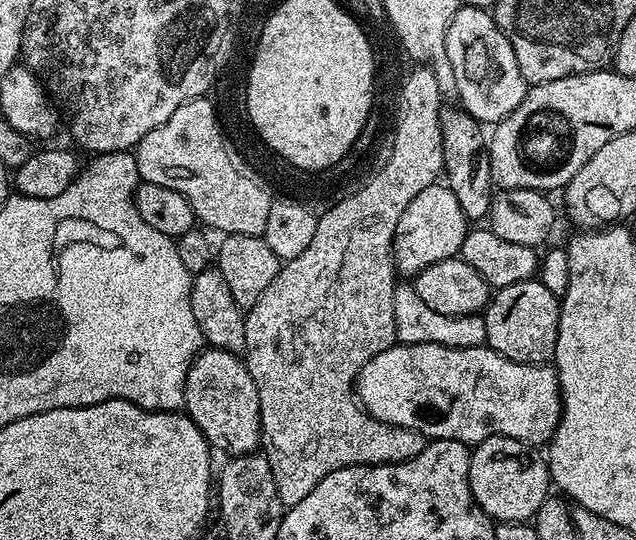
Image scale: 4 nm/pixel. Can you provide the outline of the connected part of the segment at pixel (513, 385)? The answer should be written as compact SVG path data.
M400 344L381 350L359 372L357 399L373 418L408 428L431 440L456 440L468 446L490 436L504 436L532 446L546 445L563 413L559 374L547 364L513 362L489 347L450 348L440 344Z

